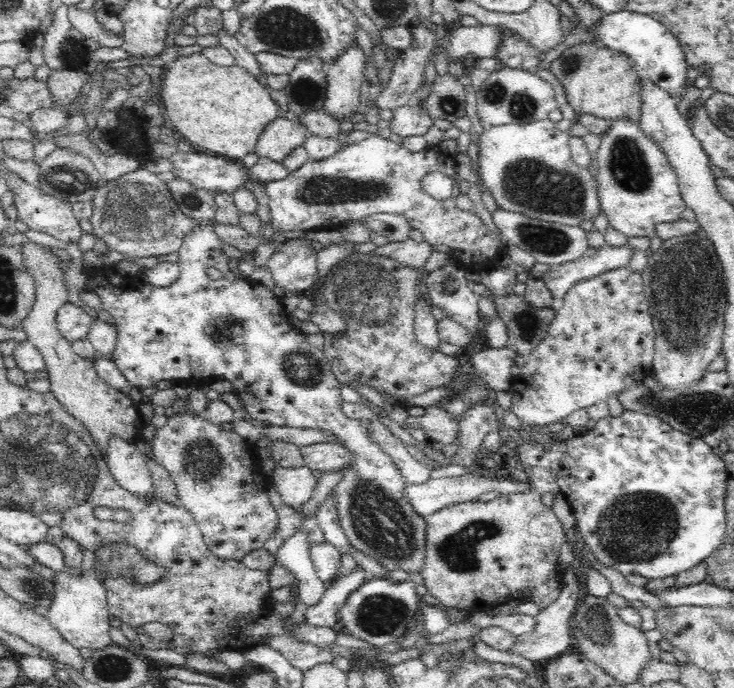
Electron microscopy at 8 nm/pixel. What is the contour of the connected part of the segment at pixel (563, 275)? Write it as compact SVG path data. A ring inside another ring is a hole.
M606 243L599 249L588 247L580 258L552 266L550 270L539 276L552 294L553 305L559 307L572 286L607 270L628 267L628 262L632 260L632 254L636 251L630 248L628 243L620 247L612 247Z

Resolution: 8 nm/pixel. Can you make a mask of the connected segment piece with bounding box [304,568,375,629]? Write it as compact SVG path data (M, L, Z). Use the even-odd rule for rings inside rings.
M358 568L347 576L329 582L322 598L315 605L306 608L304 612L306 622L309 626L333 629L336 622L338 622L336 614L350 596L350 593L374 577L374 575Z

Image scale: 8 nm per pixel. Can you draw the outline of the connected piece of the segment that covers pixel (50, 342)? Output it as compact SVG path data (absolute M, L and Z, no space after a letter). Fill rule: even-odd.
M31 241L22 243L21 251L25 269L34 277L36 283L36 301L30 314L24 318L22 328L26 331L27 340L42 353L54 397L90 431L90 437L100 447L106 459L110 437L116 435L128 441L137 441L141 439L140 433L146 424L139 413L138 405L130 395L109 385L97 373L95 360L101 357L100 353L96 352L93 357L80 357L74 352L71 342L60 333L56 322L57 312L68 302L69 295L62 279L61 258L54 255L50 247Z

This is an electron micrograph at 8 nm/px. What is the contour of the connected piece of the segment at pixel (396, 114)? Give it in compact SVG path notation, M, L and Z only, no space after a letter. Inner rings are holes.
M413 105L395 108L389 121L391 132L403 138L423 136L428 128L433 125L433 118L428 114L428 111Z

